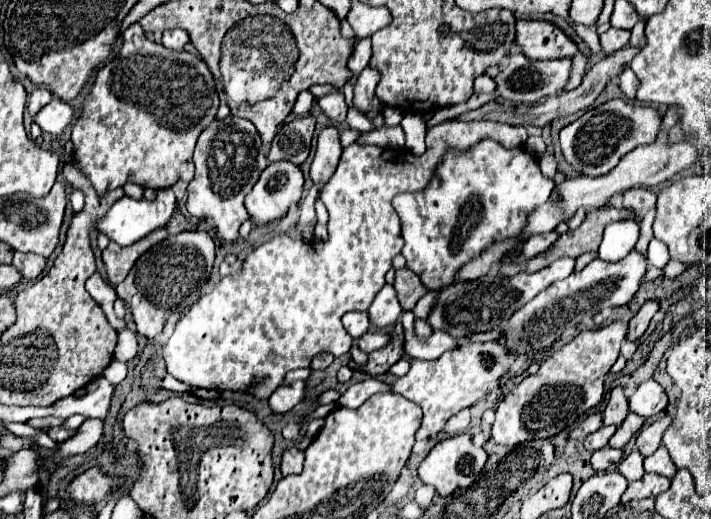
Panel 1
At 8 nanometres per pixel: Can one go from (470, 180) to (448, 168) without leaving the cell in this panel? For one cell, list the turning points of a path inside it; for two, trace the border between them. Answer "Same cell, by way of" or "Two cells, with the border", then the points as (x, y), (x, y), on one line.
Same cell, by way of (446, 172)

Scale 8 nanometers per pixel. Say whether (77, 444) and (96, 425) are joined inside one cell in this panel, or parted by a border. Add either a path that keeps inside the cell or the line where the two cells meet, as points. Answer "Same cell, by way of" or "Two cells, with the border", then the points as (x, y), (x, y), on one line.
Same cell, by way of (88, 436)

